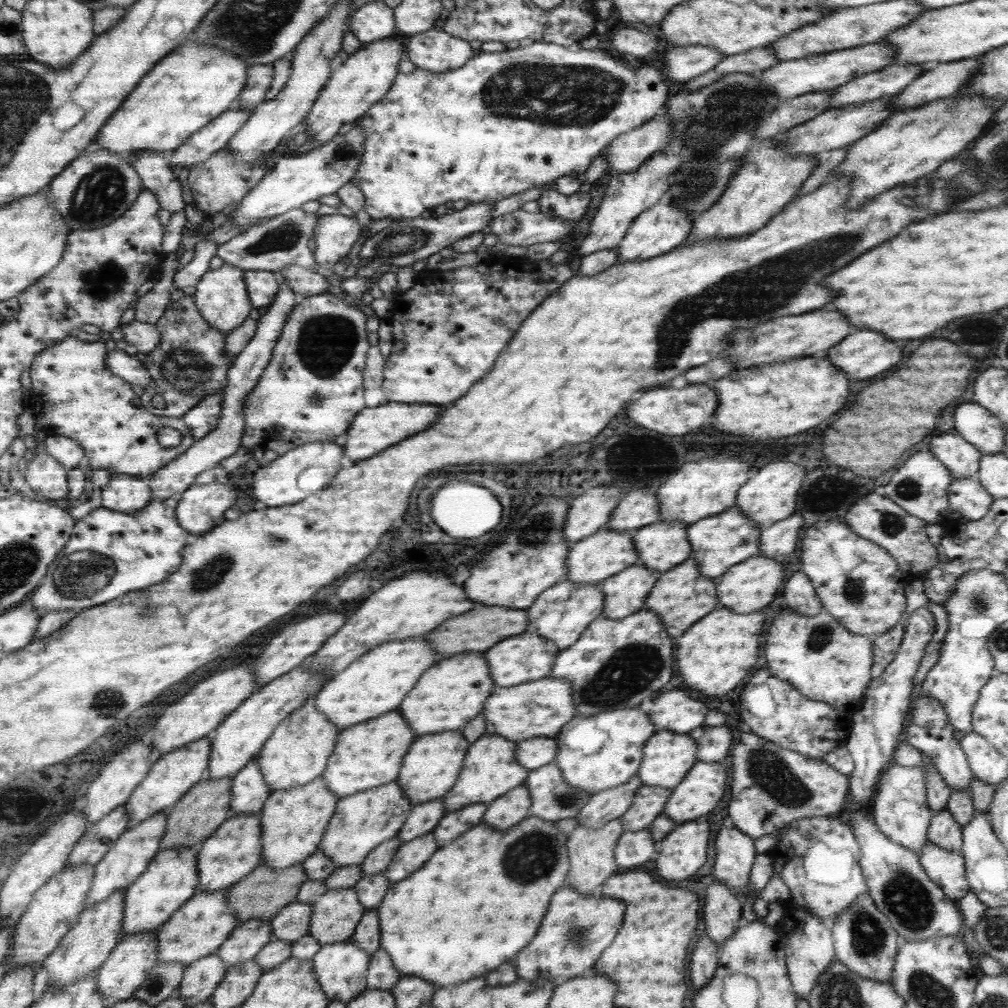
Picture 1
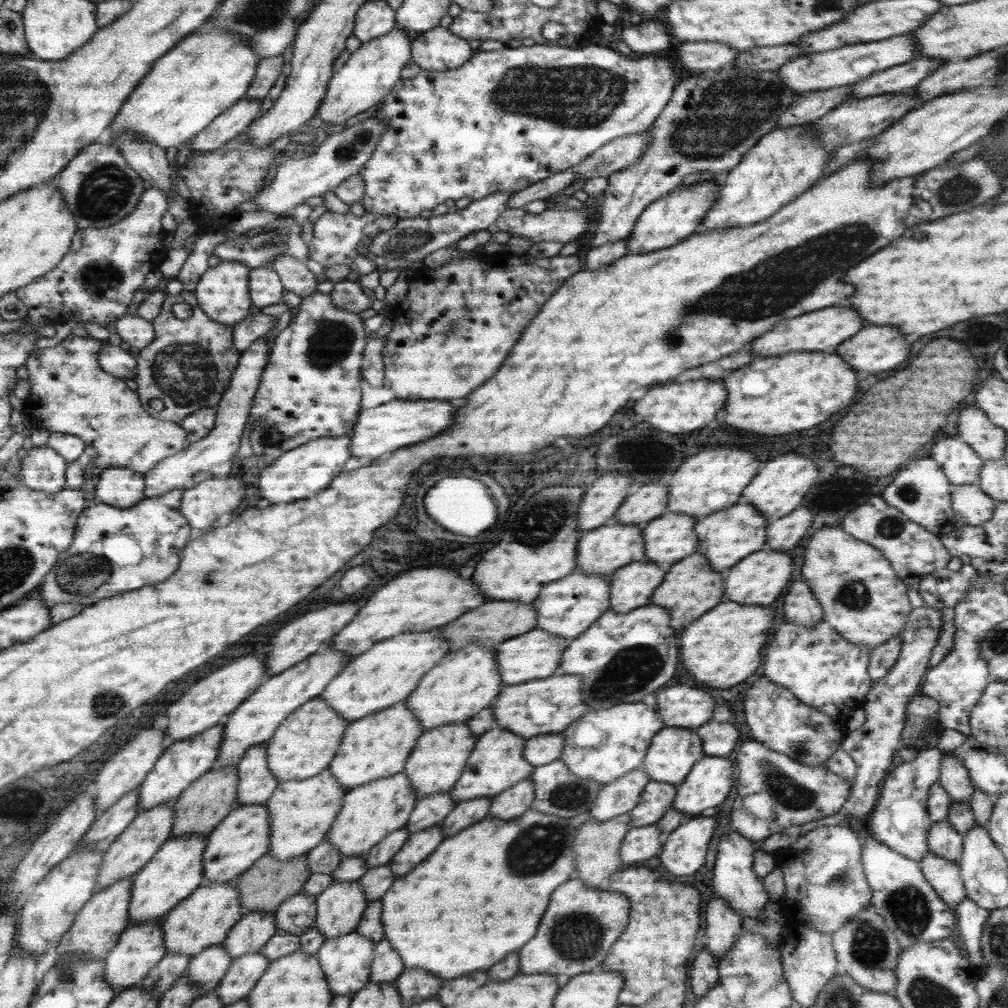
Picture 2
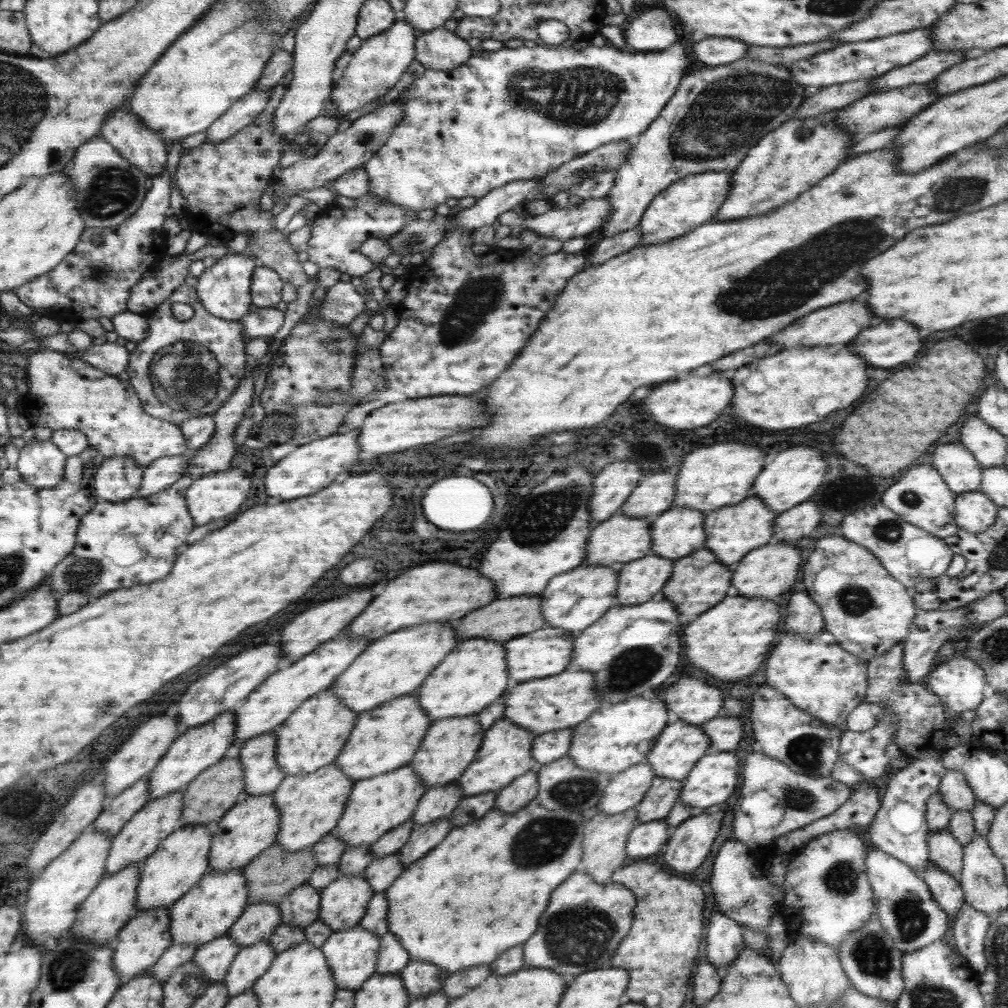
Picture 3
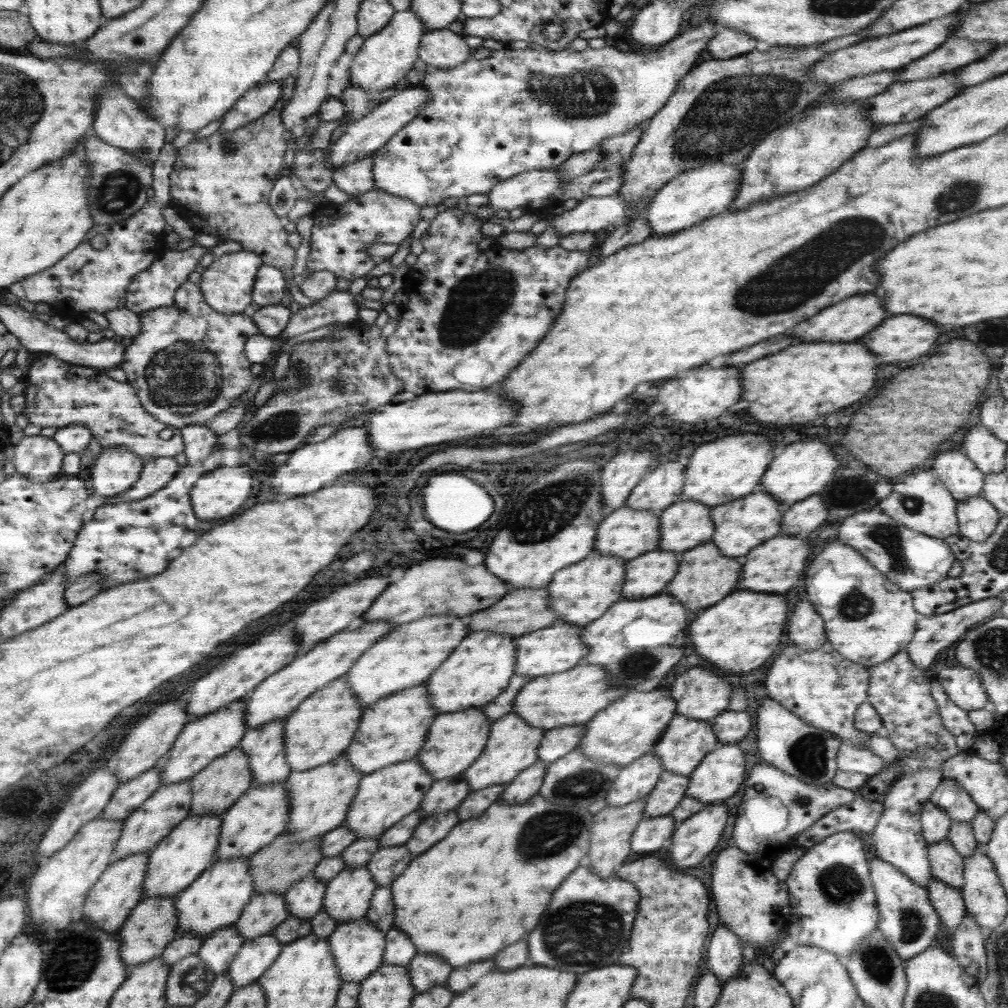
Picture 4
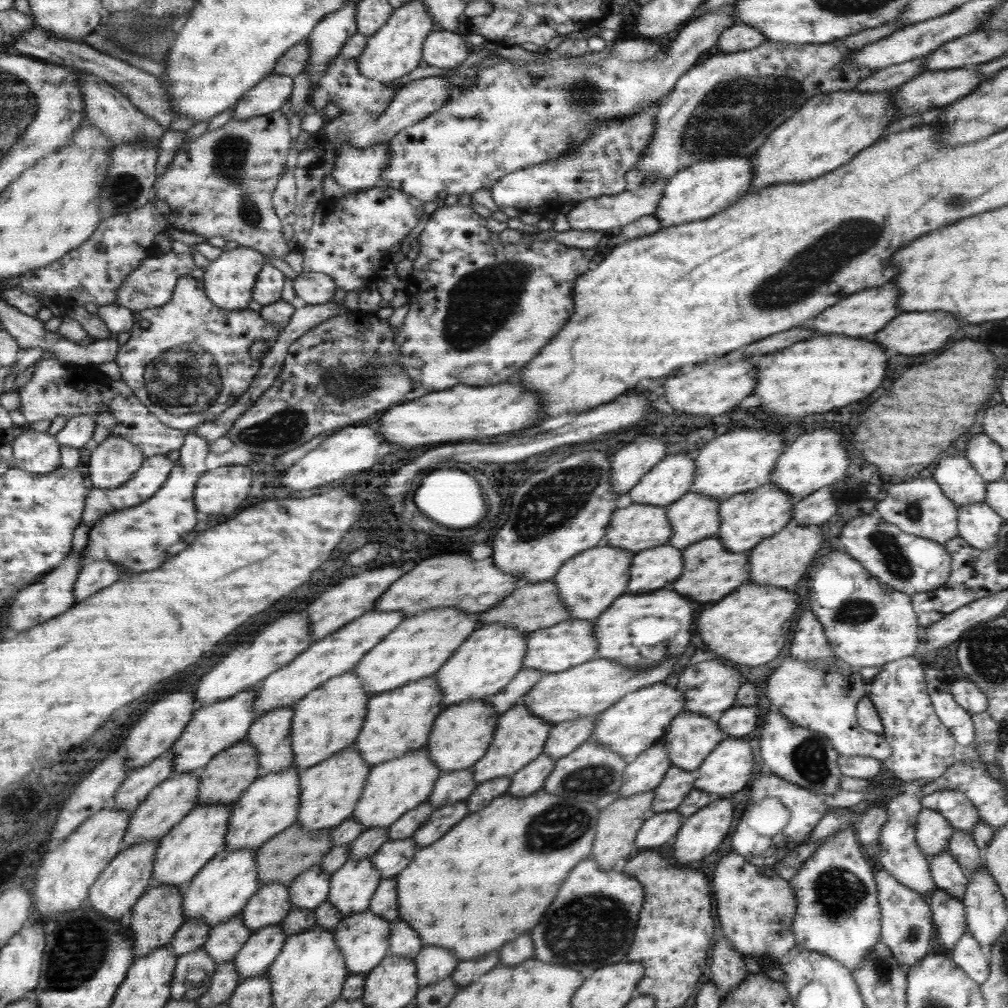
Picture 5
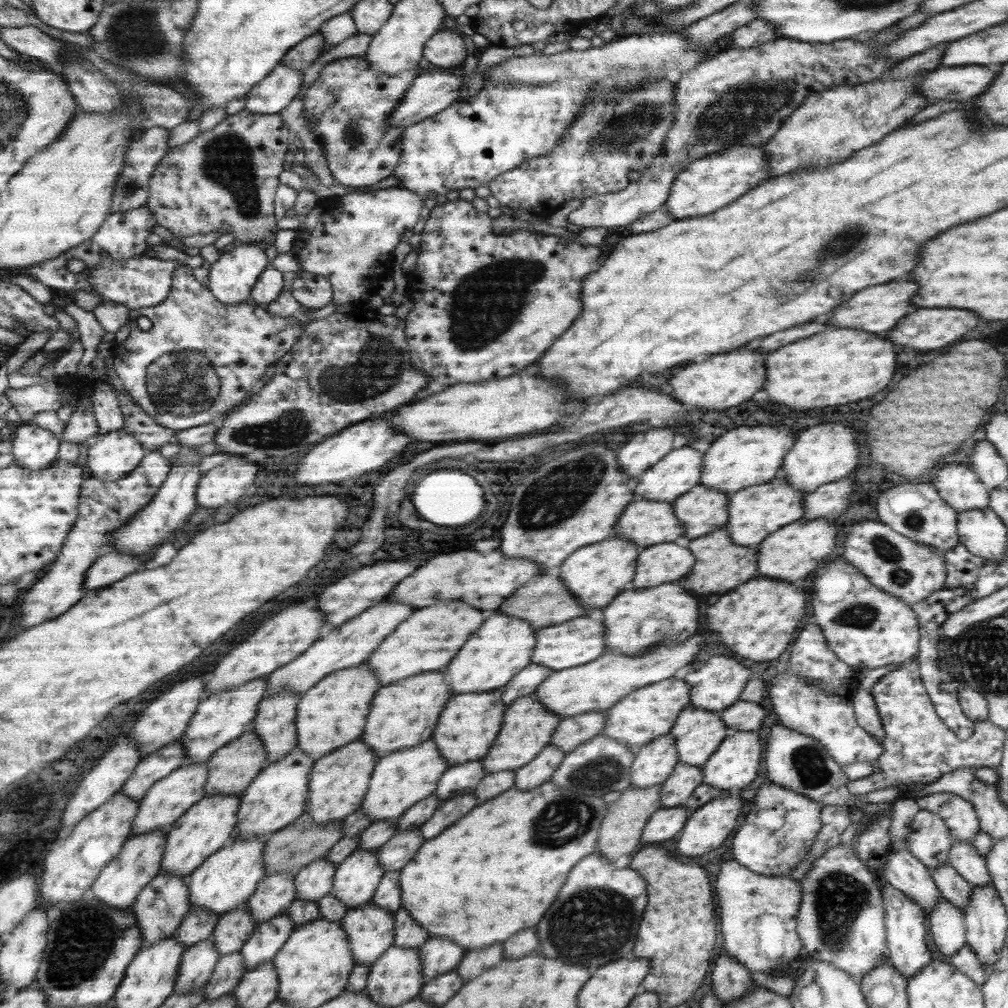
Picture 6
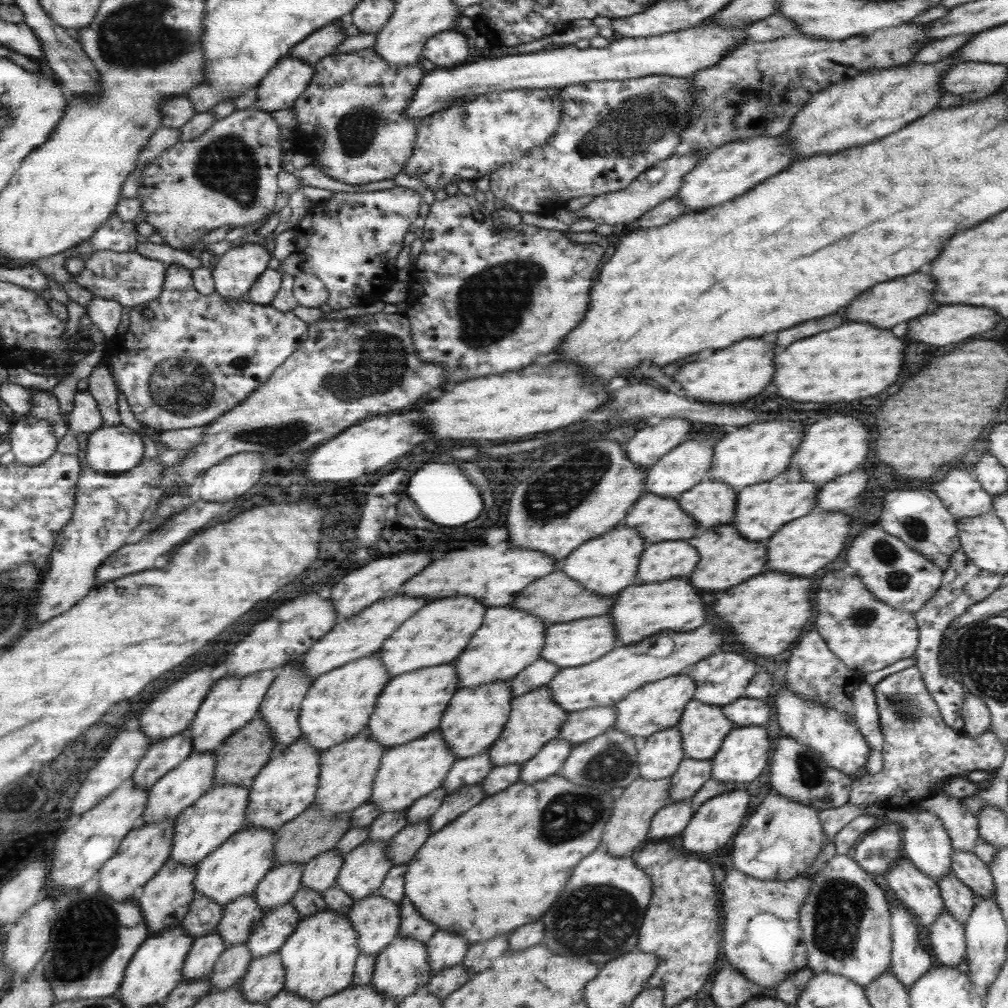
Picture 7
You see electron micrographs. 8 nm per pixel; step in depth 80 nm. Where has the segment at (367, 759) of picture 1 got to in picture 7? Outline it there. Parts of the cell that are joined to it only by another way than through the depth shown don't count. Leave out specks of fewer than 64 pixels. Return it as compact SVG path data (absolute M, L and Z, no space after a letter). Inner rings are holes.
M451 663L419 668L389 678L377 696L373 712L369 715L365 732L383 748L408 743L438 728L447 703L458 688L456 672Z

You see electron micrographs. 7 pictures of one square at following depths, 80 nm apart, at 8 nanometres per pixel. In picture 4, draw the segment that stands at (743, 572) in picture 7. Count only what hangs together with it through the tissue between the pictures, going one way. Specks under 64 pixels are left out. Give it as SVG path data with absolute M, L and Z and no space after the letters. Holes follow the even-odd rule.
M711 541L680 552L676 559L679 562L677 574L666 584L663 592L677 598L689 612L695 612L697 608L707 608L709 604L719 602L725 594L737 588L742 569L740 560L723 556Z

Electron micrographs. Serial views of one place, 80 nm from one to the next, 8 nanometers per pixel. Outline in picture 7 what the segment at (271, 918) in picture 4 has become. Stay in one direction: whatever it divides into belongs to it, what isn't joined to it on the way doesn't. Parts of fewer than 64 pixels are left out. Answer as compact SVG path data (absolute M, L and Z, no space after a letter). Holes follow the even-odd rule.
M281 864L271 868L257 884L252 897L262 914L272 908L289 903L293 894L301 887L301 866Z

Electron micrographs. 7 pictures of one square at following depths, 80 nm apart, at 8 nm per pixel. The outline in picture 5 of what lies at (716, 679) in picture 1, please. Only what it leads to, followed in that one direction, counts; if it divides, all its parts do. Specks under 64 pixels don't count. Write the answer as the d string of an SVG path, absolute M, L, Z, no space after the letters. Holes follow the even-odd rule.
M745 582L699 614L697 632L707 652L717 654L721 660L727 660L733 666L759 666L773 660L789 640L787 634L793 627L797 600L799 596L795 592L787 592L784 588Z

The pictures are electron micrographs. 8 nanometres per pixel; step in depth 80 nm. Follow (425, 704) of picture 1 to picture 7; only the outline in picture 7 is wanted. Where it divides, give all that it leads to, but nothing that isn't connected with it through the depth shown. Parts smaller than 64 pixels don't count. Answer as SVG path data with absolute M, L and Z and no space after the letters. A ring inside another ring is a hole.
M511 605L495 606L485 610L481 628L471 636L465 650L451 664L455 668L459 687L477 687L495 682L509 682L525 666L540 656L547 625L535 615L517 610Z

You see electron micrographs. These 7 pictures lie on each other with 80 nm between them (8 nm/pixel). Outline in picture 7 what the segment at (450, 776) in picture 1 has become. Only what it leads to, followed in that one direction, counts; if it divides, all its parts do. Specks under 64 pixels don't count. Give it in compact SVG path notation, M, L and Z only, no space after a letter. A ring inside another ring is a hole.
M508 682L457 688L447 703L437 728L450 753L460 759L487 752L508 719L511 699L512 690Z

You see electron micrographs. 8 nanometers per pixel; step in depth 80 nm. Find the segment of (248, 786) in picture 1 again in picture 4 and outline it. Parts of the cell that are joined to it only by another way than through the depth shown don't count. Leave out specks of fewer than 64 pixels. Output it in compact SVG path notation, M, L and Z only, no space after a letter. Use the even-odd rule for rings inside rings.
M275 719L247 729L239 740L236 748L245 752L248 758L252 784L280 783L288 777L290 768L285 762L282 735L285 719Z

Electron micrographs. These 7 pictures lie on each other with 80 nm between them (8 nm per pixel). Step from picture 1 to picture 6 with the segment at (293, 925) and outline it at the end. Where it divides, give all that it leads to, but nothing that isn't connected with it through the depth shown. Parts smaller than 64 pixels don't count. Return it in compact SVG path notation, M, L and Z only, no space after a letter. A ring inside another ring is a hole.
M327 858L317 859L303 866L293 878L293 888L297 898L316 902L331 891L331 882L336 868Z

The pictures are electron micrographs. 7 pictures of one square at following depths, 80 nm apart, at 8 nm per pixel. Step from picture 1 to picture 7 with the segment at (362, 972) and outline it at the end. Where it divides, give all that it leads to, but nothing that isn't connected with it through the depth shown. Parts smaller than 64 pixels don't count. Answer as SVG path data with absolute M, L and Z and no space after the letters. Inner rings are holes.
M379 894L353 901L349 912L346 913L346 917L349 920L349 924L351 924L351 928L353 928L353 932L356 934L357 948L360 953L375 956L398 936L398 906L389 899L381 898Z

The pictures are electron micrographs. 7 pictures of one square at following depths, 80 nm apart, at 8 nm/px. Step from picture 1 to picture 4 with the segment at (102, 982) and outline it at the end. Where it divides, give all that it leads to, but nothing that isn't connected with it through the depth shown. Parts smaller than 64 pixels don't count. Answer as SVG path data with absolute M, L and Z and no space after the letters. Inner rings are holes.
M142 898L126 917L123 927L117 932L120 942L118 955L126 964L127 970L136 964L159 957L165 945L175 938L177 923L176 908L172 898Z

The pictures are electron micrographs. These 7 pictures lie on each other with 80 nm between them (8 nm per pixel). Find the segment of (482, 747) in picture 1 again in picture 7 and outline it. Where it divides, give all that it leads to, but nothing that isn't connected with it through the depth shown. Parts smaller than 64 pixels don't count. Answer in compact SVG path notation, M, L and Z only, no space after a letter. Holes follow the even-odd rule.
M547 685L534 688L522 695L513 697L510 702L508 719L500 735L487 749L492 766L523 764L548 741L557 736L560 726L568 715L567 711L555 704L550 697Z

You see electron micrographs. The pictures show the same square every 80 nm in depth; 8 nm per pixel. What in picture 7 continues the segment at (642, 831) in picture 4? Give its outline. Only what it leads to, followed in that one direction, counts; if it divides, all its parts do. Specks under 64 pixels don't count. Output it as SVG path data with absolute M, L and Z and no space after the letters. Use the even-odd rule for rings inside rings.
M671 801L659 808L652 816L647 833L647 841L679 834L686 827L695 808L689 801Z

